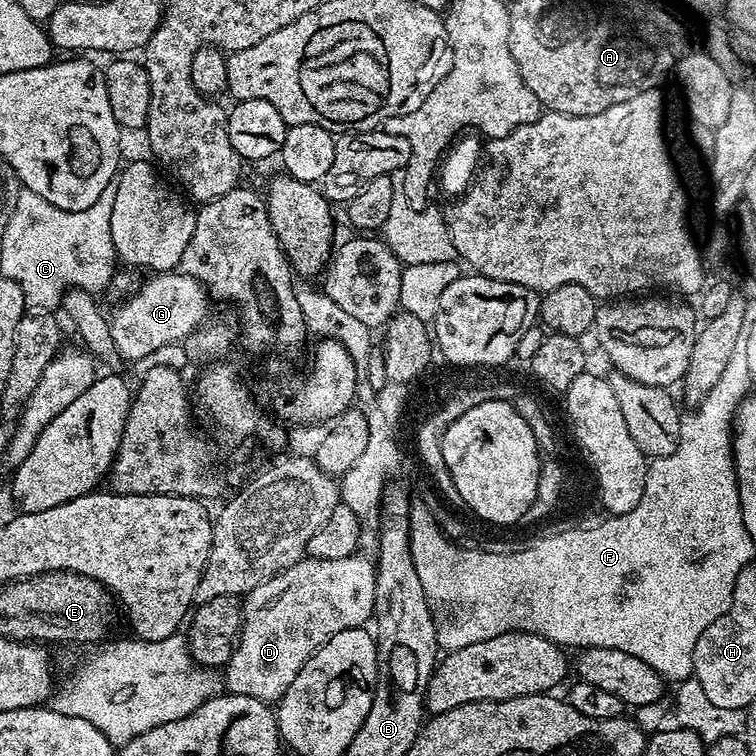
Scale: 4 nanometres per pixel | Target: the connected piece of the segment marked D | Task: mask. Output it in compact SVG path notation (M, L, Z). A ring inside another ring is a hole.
M362 554L346 558L303 557L294 566L245 593L241 601L241 627L231 658L224 666L224 684L231 695L254 697L272 704L278 701L304 662L332 636L344 629L363 627L373 617L376 604L376 569Z

